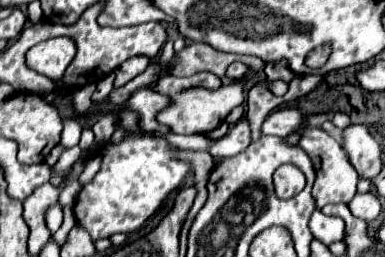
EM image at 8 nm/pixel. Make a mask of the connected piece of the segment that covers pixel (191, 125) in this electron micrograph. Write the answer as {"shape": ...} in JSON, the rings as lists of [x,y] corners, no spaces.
{"shape":[[[237,81],[229,85],[221,85],[219,89],[213,89],[213,91],[205,87],[191,87],[191,89],[173,93],[169,97],[169,105],[157,113],[157,121],[175,133],[185,133],[185,135],[211,133],[225,121],[231,109],[241,103],[243,103],[243,87]]]}

